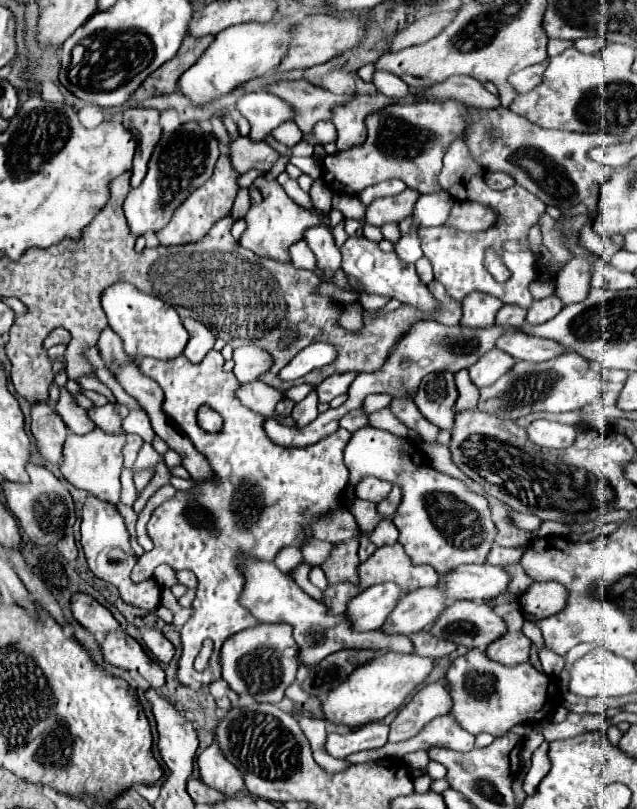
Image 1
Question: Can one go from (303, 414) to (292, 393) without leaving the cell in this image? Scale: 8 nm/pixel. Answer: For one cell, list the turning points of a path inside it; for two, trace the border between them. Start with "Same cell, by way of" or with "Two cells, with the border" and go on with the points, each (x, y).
Two cells, with the border (296, 403), (303, 400), (303, 398), (307, 396), (307, 394), (309, 394), (311, 390), (314, 389)

